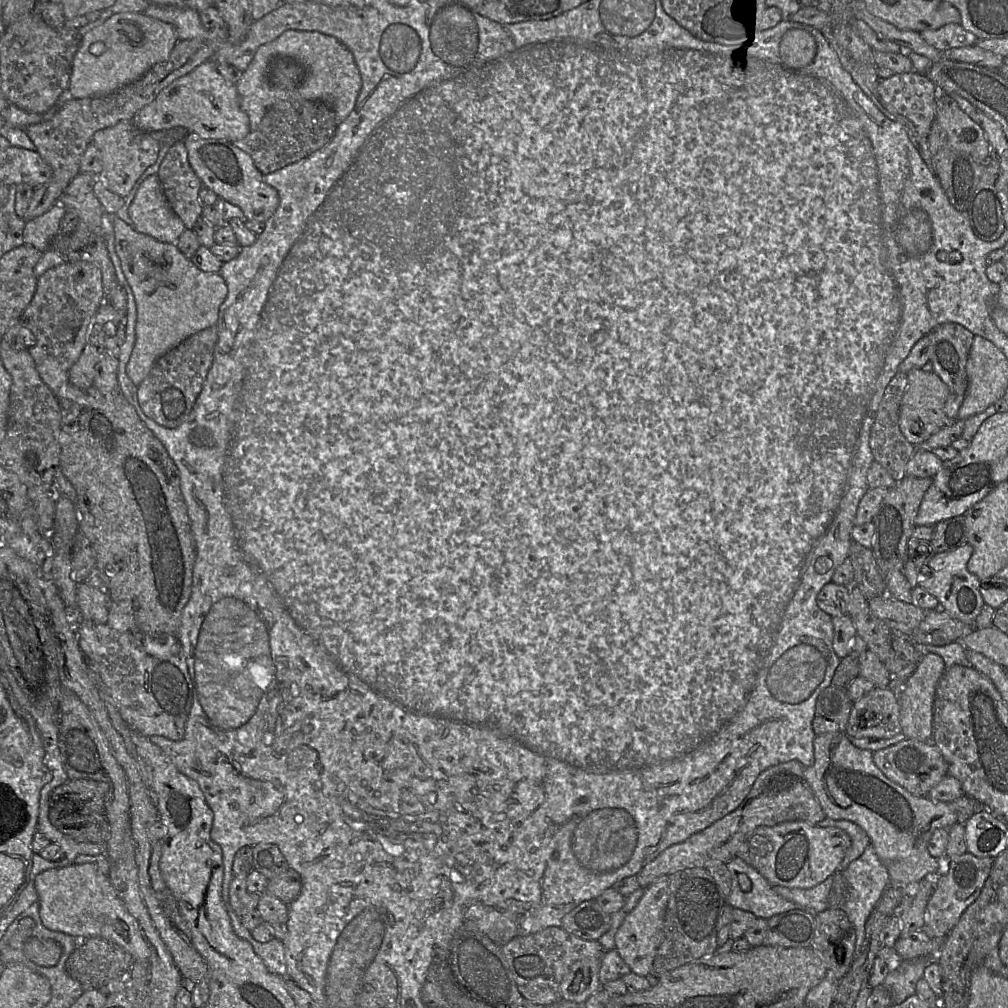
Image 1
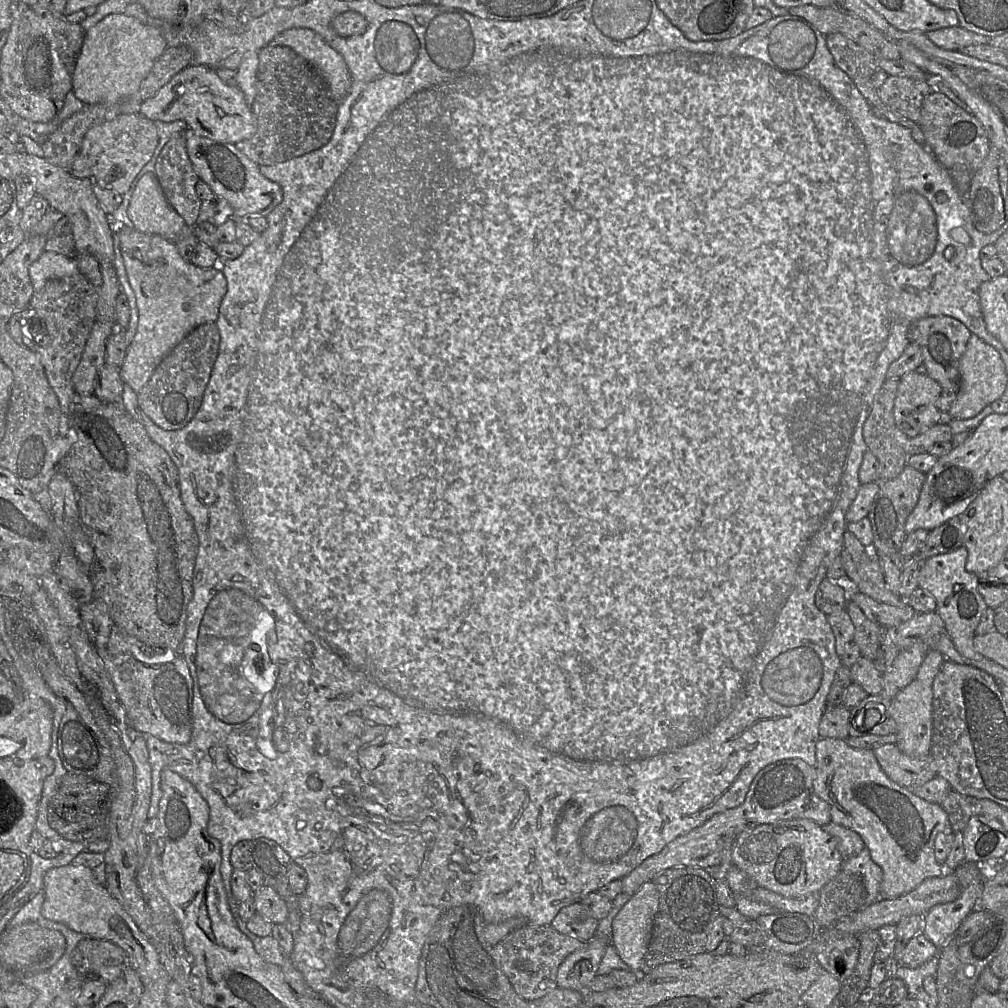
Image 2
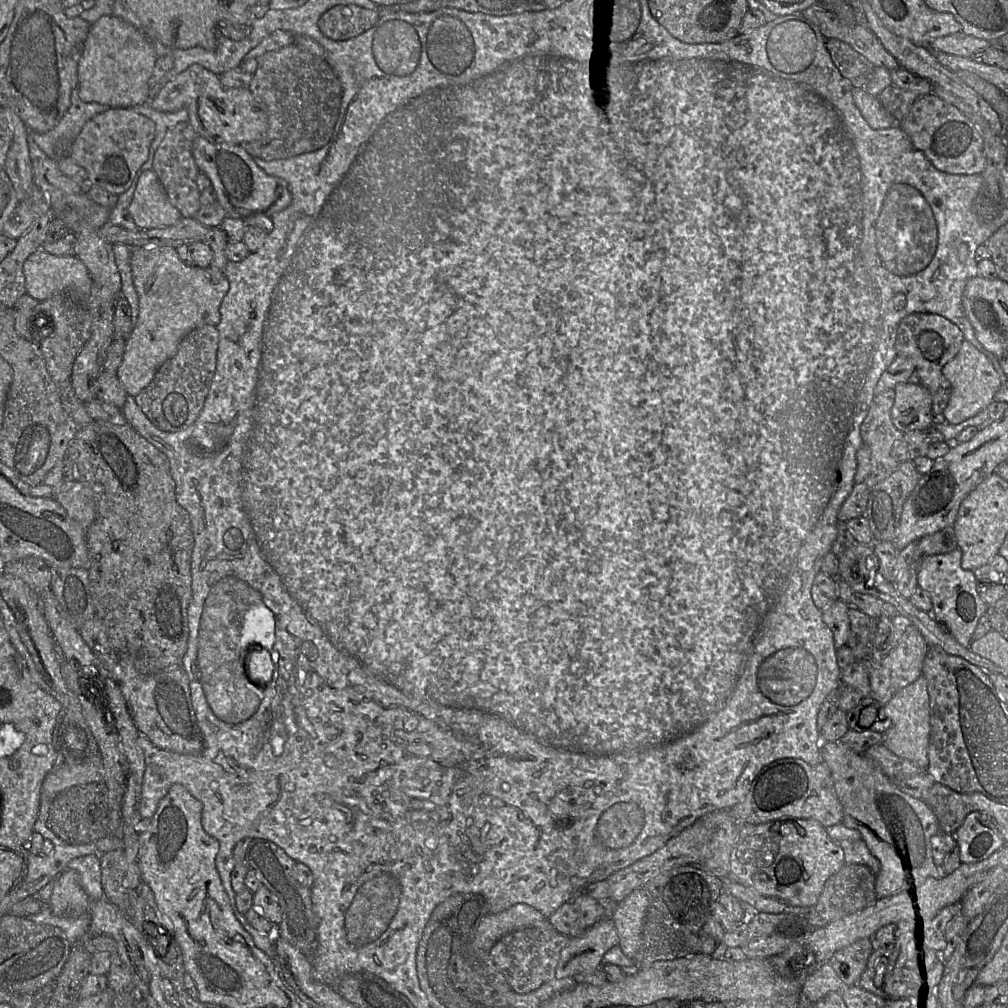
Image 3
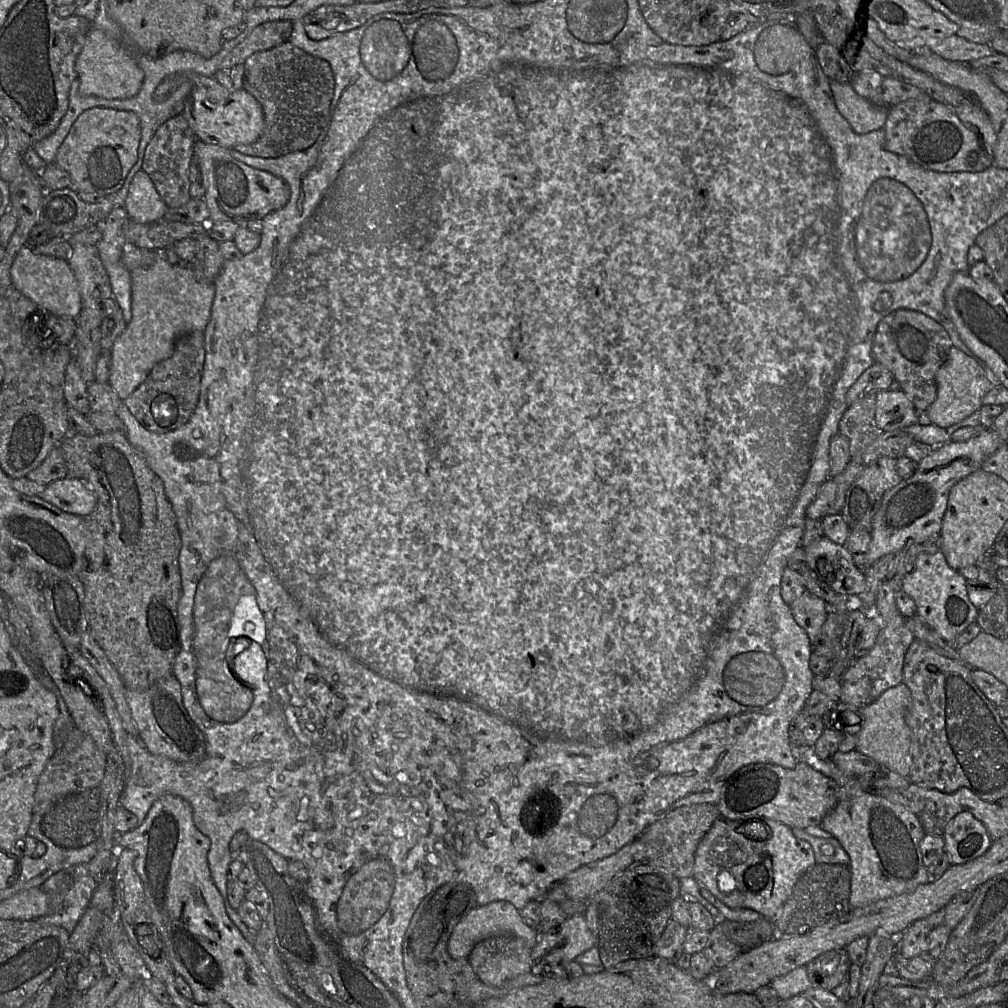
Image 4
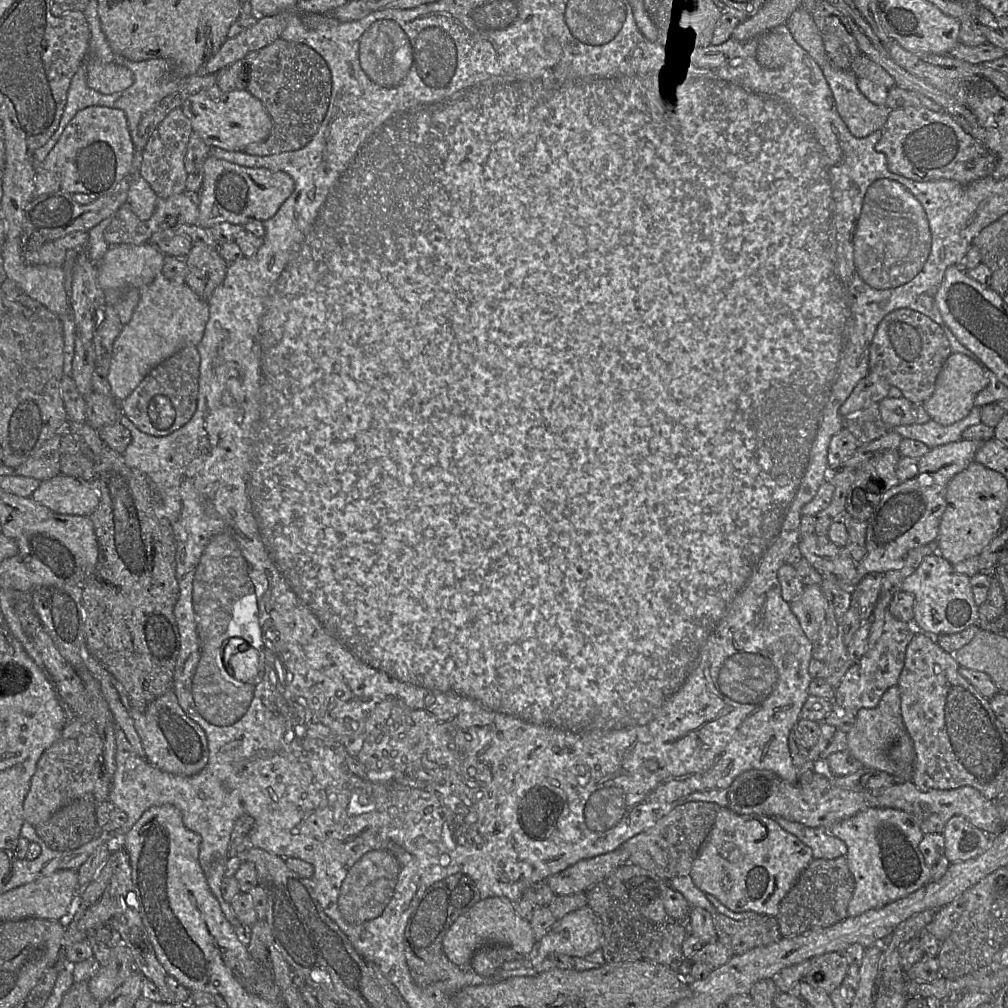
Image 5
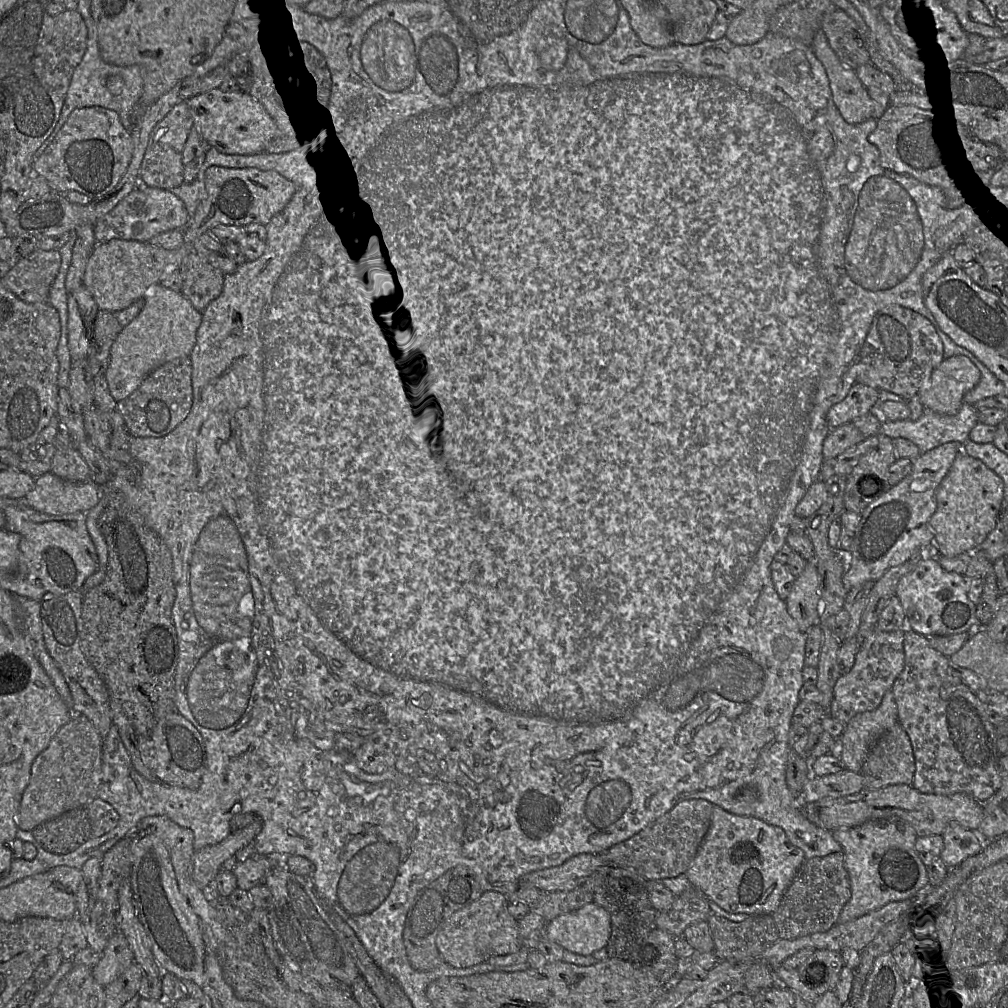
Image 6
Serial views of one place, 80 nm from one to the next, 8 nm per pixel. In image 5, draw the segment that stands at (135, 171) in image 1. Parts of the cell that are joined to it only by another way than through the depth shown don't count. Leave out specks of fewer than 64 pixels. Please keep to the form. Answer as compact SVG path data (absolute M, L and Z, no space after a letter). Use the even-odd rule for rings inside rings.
M89 106L79 110L67 124L59 140L39 168L54 172L60 179L60 190L75 194L103 196L116 189L130 171L134 157L134 144L128 129L125 112L121 109Z

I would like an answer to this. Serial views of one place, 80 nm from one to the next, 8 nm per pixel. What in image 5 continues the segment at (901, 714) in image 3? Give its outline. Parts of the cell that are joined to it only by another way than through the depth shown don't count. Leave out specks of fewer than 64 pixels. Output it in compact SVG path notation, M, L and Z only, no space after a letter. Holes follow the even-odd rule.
M892 686L883 694L875 708L861 708L855 715L855 722L847 733L848 750L864 768L877 769L894 774L895 764L888 757L888 750L895 741L907 733L901 715L901 695L899 687Z

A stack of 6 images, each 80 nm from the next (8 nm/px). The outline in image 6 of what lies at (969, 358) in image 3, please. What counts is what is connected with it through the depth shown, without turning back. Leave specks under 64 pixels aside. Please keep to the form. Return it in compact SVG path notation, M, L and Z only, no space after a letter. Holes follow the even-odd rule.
M968 357L945 358L932 372L919 395L925 408L941 415L958 413L964 395L980 380L981 373Z

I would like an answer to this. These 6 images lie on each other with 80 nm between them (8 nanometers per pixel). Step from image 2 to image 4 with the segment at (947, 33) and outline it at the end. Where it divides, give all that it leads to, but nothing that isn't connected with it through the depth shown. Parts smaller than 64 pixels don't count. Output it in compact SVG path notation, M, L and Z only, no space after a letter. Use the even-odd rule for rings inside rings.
M957 34L935 42L925 51L936 54L943 59L964 64L971 64L977 59L996 53L989 44L973 43Z

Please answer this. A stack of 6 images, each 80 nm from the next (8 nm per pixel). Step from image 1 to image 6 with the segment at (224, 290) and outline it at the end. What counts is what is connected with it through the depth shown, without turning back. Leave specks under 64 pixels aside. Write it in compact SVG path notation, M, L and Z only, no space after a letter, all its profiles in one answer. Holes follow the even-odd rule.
M155 285L144 297L144 307L115 339L110 364L105 373L113 398L118 402L132 394L143 380L159 366L176 358L189 356L196 343L202 313L181 293Z

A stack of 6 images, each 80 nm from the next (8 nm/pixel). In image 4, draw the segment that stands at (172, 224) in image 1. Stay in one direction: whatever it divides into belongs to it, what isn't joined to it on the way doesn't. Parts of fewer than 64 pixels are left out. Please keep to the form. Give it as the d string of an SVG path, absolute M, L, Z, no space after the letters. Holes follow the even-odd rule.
M142 170L134 176L125 203L128 219L139 224L153 225L161 221L169 209Z

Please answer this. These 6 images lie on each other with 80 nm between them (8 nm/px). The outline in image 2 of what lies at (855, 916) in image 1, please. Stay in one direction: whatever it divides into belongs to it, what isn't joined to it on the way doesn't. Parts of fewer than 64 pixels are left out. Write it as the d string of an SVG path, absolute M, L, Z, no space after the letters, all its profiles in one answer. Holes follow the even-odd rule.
M867 846L857 855L845 858L842 869L847 873L862 877L867 890L867 904L871 904L880 898L883 870L872 860Z

